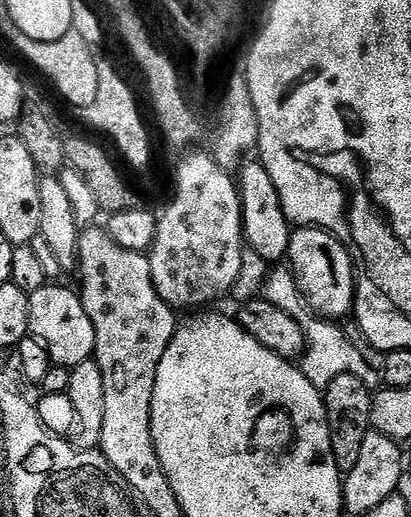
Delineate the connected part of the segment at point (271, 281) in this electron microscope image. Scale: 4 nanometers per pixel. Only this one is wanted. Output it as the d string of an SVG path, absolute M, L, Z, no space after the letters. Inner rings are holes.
M275 268L267 275L267 284L263 288L262 297L266 301L271 302L277 308L281 308L281 312L289 312L289 316L293 316L293 320L297 320L301 324L301 328L307 337L307 353L301 359L301 369L303 375L309 380L309 384L316 386L320 392L325 392L329 388L329 384L333 384L333 380L337 380L337 376L357 376L357 380L361 380L361 384L365 384L373 392L378 391L384 385L383 375L378 369L371 367L371 362L347 339L347 334L342 330L342 325L336 324L334 321L312 316L309 313L309 307L303 293L299 291L299 283L295 280L295 275L290 269L279 270L283 268Z

